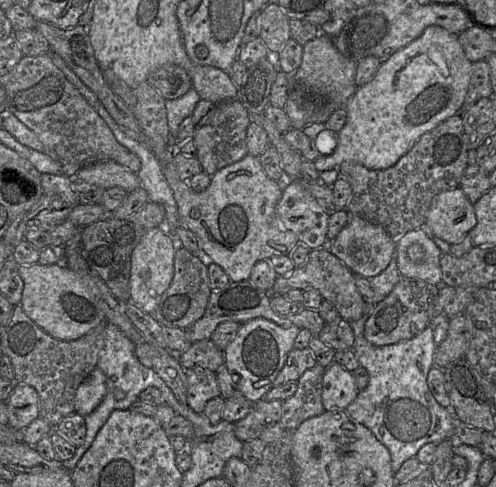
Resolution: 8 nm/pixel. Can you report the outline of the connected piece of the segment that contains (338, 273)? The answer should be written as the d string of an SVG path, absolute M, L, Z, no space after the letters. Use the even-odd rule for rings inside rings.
M327 246L314 249L309 254L307 262L295 267L290 274L278 276L270 291L270 296L282 296L291 289L307 290L315 289L324 300L330 302L338 311L340 317L347 322L360 319L370 305L367 305L355 284L355 274L346 267L335 255L327 250Z

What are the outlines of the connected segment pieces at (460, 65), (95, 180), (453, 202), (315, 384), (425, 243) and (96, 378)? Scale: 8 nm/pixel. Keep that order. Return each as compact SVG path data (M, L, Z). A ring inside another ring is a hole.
M428 26L418 38L382 62L373 78L357 87L348 101L345 108L346 124L335 134L336 148L331 154L313 162L318 172L337 169L346 161L360 163L370 170L390 168L412 149L424 133L433 130L446 119L460 115L468 91L472 62L466 57L457 36L440 26Z
M112 160L100 161L81 168L73 179L103 189L121 187L128 194L142 186L136 173Z
M457 187L433 198L425 225L434 236L452 245L460 243L476 222L474 204Z
M317 363L298 379L295 394L284 400L281 424L295 430L305 420L325 412L322 402L323 377L326 368Z
M422 229L407 232L404 236L397 238L395 243L395 259L402 277L424 280L434 285L442 284L440 267L442 252ZM414 243L419 243L424 250L424 259L419 264L412 263L407 256L408 247Z
M96 367L78 387L74 407L75 413L83 417L93 412L107 393L107 377Z

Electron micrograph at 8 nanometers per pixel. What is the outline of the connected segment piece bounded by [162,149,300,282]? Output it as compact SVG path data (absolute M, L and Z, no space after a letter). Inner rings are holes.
M171 149L171 159L163 160L162 170L171 187L177 203L181 223L191 230L197 238L202 250L202 257L208 262L219 265L228 275L230 281L249 280L254 265L274 256L289 256L300 243L298 237L285 230L279 222L276 207L281 199L284 186L270 179L263 170L259 157L247 154L238 162L218 170L211 177L210 185L202 192L194 191L187 181L181 180L174 163L174 151Z

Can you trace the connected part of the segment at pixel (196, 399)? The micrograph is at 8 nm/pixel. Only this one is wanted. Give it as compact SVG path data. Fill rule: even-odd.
M201 367L186 370L188 383L187 404L193 411L202 413L206 403L221 394L216 372Z

